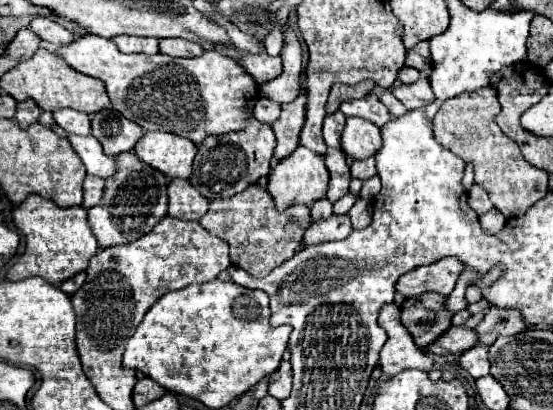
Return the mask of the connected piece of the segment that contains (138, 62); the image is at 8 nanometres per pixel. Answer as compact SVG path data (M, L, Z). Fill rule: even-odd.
M84 34L76 42L62 46L56 50L74 70L94 76L104 82L106 92L112 100L112 108L120 110L128 120L142 126L142 130L164 130L174 132L184 138L190 138L194 144L200 144L208 134L226 134L232 130L242 130L246 118L252 114L252 106L258 100L258 84L256 80L242 70L242 66L216 52L206 50L202 56L196 58L172 58L162 52L158 54L124 54L116 48L112 40L104 40L96 34Z

